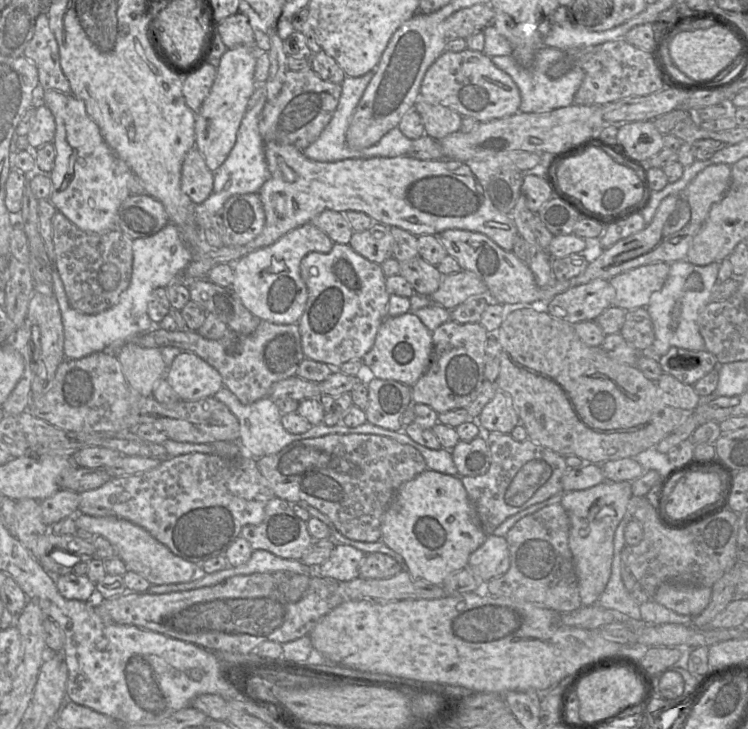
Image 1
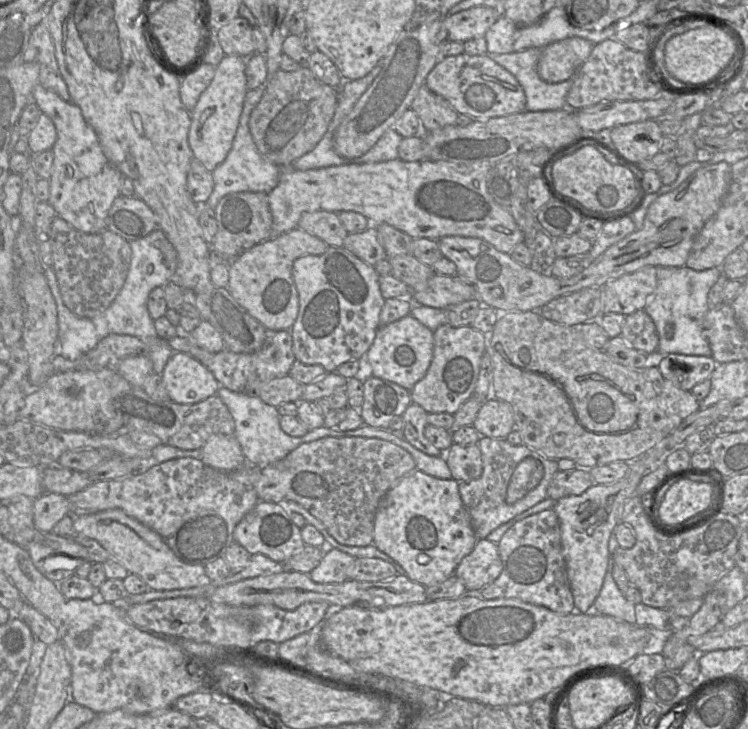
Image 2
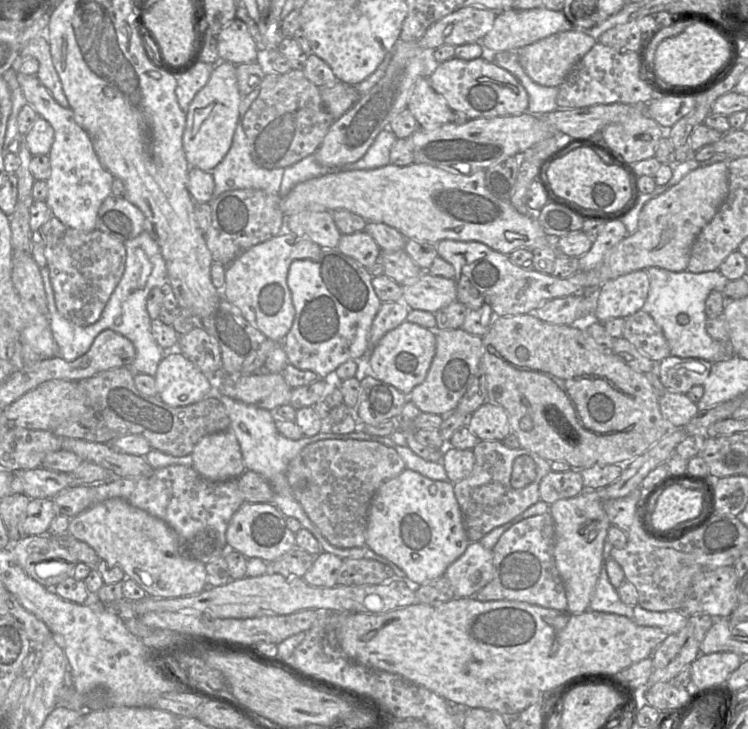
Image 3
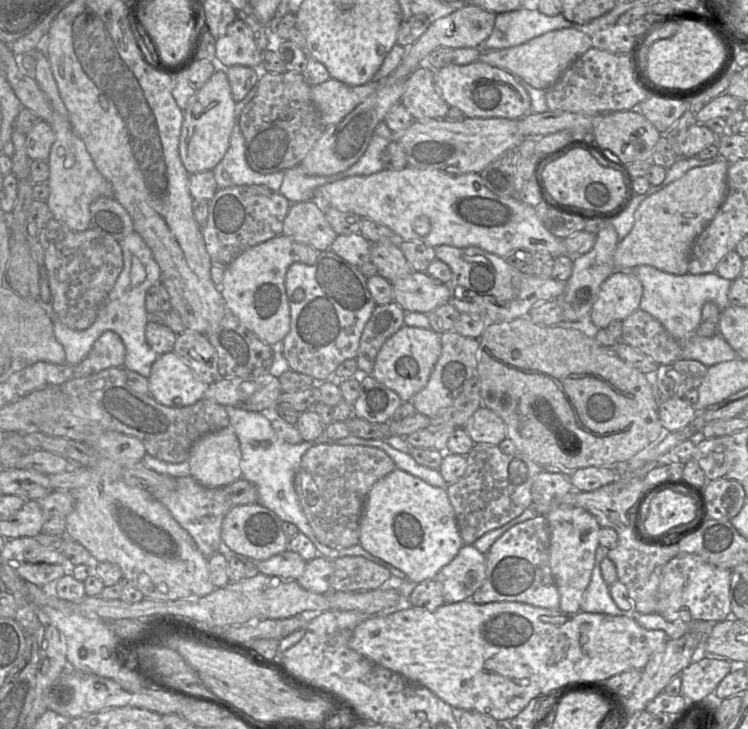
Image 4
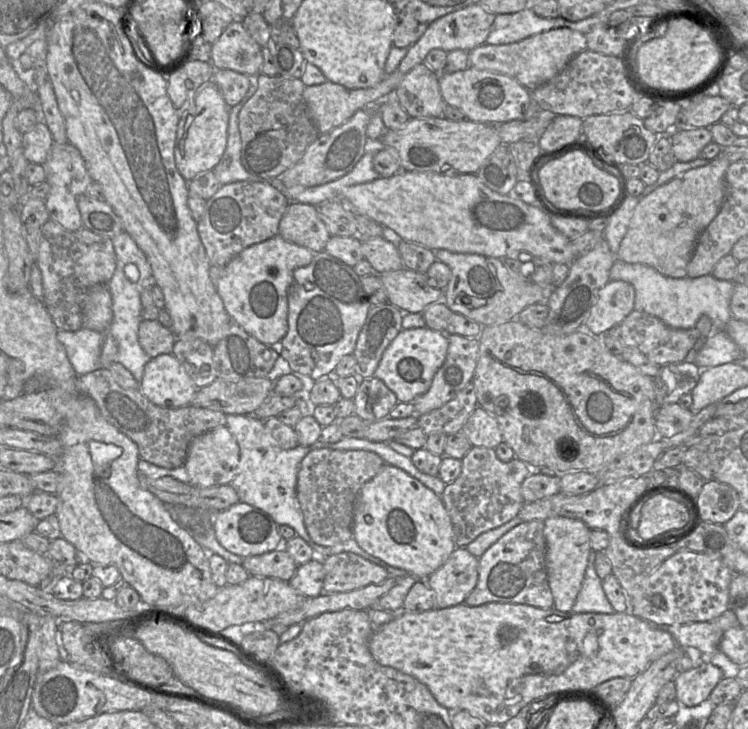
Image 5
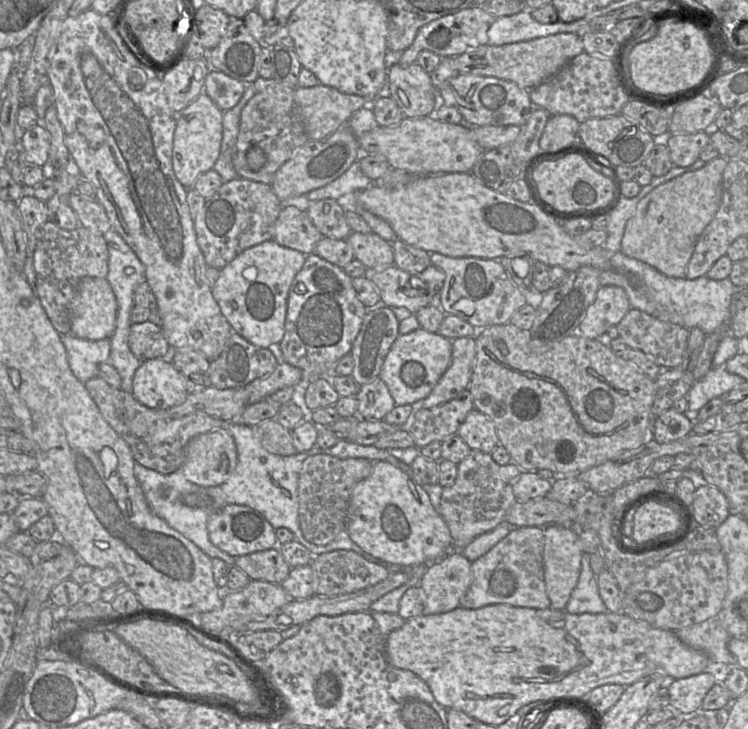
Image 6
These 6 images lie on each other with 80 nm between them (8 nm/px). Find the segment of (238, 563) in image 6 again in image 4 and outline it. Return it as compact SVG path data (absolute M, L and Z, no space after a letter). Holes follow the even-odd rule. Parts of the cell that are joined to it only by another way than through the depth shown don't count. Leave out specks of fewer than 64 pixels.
M287 549L266 560L257 561L255 565L261 574L297 580L304 572L307 562L298 553Z

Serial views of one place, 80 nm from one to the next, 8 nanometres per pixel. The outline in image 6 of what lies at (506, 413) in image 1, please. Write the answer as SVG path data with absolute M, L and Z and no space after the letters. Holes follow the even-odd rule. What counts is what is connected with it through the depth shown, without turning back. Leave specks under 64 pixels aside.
M473 409L468 413L457 430L470 449L491 453L497 445L499 438L494 423L484 413Z

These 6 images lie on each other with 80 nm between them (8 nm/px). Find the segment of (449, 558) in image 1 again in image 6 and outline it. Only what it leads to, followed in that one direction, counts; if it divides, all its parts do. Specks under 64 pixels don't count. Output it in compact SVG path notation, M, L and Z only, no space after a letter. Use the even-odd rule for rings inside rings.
M376 461L373 463L373 470L370 476L360 481L353 489L350 497L348 515L347 515L347 531L354 543L356 543L366 553L378 558L386 563L394 564L398 566L417 566L419 564L431 564L442 557L447 555L453 550L453 539L450 534L450 530L440 515L439 511L436 510L431 504L430 498L425 489L417 484L412 478L407 475L401 469L395 467L387 461Z

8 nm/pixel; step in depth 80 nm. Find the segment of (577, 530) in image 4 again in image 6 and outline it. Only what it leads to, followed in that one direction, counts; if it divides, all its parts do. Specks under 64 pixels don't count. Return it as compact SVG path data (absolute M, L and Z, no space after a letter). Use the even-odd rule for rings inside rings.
M548 525L543 527L544 551L543 567L546 592L551 602L551 608L565 610L572 591L576 587L580 572L583 551L581 549L578 532L572 527Z

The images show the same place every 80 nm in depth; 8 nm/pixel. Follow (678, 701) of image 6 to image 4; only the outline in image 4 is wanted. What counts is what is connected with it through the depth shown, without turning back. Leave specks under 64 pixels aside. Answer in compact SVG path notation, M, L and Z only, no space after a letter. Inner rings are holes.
M704 657L691 662L680 673L681 695L689 705L698 705L714 693L718 684L731 673L731 660L727 658Z

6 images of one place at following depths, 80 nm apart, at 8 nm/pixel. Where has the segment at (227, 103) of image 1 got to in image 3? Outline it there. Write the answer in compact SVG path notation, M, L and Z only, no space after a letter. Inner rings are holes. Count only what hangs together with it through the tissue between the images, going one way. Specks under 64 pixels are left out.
M220 61L214 65L207 84L197 92L190 103L183 134L183 148L190 167L203 171L213 170L232 145L243 98L238 88L236 66L228 61Z

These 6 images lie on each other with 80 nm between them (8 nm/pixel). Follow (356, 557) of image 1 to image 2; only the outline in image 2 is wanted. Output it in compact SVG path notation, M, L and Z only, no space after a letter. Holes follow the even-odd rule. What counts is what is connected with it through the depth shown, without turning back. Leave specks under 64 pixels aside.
M326 549L320 563L309 576L316 583L343 583L348 580L347 569L355 559L341 550Z

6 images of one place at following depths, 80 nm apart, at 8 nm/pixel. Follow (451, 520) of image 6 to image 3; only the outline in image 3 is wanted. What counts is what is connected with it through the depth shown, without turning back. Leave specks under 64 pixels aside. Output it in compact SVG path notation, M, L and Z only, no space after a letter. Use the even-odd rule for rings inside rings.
M478 441L472 450L475 464L471 474L454 484L470 543L479 542L490 531L540 501L540 482L551 472L551 462L524 448L510 449L501 441Z

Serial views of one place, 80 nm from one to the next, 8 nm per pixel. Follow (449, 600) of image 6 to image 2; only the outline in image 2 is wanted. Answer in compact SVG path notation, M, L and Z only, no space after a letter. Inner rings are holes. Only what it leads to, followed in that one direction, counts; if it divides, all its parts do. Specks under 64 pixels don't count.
M485 538L477 541L472 552L459 563L454 575L463 581L468 593L479 593L495 581L502 570L498 545Z

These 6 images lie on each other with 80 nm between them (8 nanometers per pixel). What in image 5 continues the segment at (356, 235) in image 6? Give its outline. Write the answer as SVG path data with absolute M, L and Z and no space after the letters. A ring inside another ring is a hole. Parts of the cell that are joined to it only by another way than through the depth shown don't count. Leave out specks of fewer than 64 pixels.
M384 228L384 236L362 239L362 253L374 269L382 274L404 268L397 243L402 239L390 228Z

